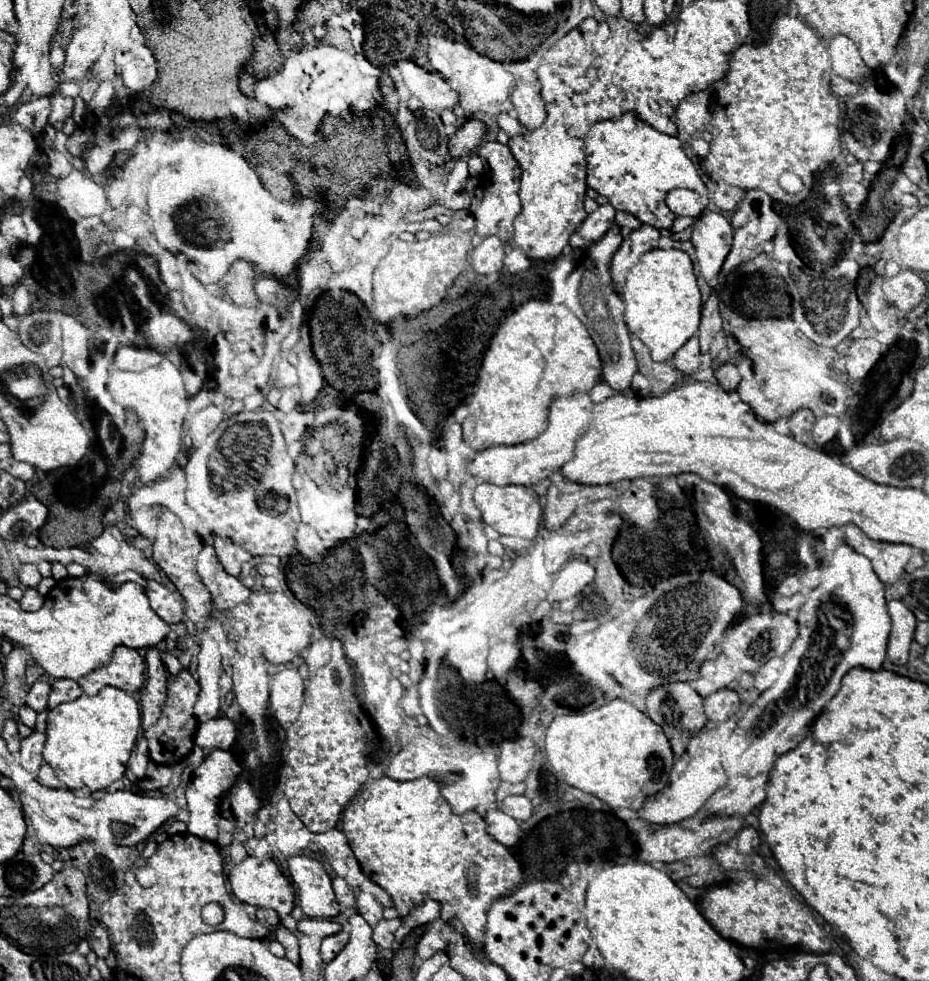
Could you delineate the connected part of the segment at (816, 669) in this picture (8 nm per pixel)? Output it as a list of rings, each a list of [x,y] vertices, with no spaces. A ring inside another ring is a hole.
[[[840,545],[822,571],[822,583],[808,591],[798,625],[800,635],[784,655],[784,675],[760,693],[728,741],[722,743],[722,765],[728,783],[704,805],[706,817],[740,815],[744,818],[762,805],[776,757],[796,749],[804,741],[826,703],[840,689],[844,675],[854,667],[878,671],[886,663],[890,617],[886,611],[884,583],[874,573],[870,559],[858,555],[848,545]]]

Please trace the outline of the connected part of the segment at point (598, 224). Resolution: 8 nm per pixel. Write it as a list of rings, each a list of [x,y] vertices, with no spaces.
[[[610,203],[600,205],[594,213],[590,213],[590,215],[582,221],[582,225],[578,227],[578,233],[580,233],[586,241],[598,241],[598,239],[602,239],[602,237],[608,233],[614,215],[616,215],[616,209],[614,209]]]

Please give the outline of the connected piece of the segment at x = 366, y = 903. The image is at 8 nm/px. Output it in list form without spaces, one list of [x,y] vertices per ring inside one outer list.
[[[360,893],[356,899],[356,911],[366,919],[368,925],[376,925],[382,919],[382,905],[370,893]]]

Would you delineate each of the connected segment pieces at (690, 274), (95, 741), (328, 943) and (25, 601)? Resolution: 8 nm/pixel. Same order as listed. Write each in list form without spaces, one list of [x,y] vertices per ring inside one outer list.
[[[650,249],[620,283],[620,295],[626,303],[624,321],[628,329],[650,349],[656,361],[672,355],[698,331],[700,325],[700,289],[688,253],[678,249]]]
[[[106,685],[96,695],[80,695],[78,699],[60,703],[56,709],[50,711],[46,729],[46,747],[42,753],[44,761],[54,769],[64,787],[86,791],[104,789],[124,775],[126,761],[130,757],[130,751],[134,749],[138,725],[140,725],[140,707],[138,701],[132,697],[132,693]]]
[[[340,929],[338,933],[332,933],[328,937],[322,939],[322,947],[320,947],[320,955],[324,961],[330,961],[342,947],[344,943],[348,941],[348,933],[344,929]]]
[[[26,589],[24,591],[24,597],[20,601],[20,607],[24,611],[38,611],[42,605],[44,605],[44,599],[40,597],[40,593],[36,589]]]

